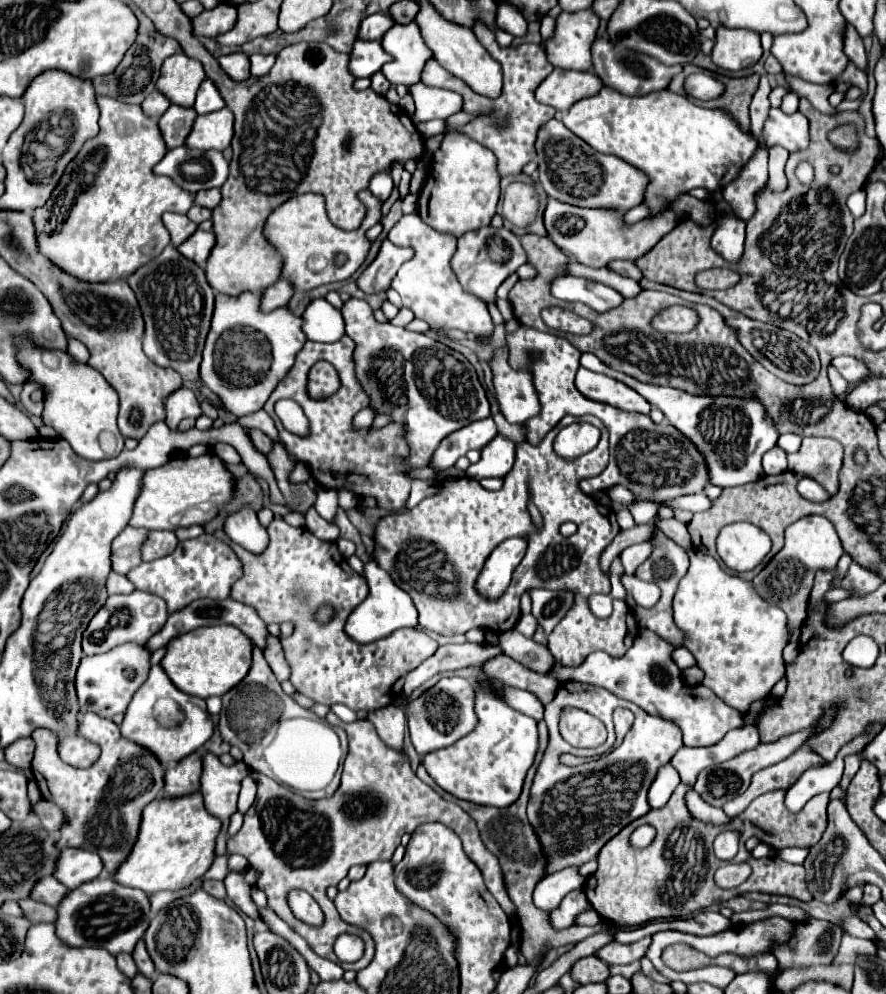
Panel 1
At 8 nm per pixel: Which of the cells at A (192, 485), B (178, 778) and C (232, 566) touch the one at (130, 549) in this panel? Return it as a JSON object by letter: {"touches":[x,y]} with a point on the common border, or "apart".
{"A":{"touches":[139,526]},"B":"apart","C":{"touches":[135,567]}}

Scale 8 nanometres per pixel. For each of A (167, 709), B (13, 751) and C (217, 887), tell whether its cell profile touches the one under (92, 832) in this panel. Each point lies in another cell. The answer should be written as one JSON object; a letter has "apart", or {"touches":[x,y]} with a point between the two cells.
{"A":{"touches":[141,746]},"B":{"touches":[33,751]},"C":"apart"}

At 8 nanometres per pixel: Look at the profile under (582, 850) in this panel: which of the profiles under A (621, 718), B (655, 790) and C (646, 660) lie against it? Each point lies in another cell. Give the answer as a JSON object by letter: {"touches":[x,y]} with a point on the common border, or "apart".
{"A":{"touches":[614,725]},"B":{"touches":[651,784]},"C":{"touches":[631,702]}}

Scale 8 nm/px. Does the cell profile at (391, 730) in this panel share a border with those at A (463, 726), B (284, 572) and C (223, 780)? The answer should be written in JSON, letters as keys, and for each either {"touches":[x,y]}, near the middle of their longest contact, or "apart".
{"A":{"touches":[404,713]},"B":{"touches":[380,708]},"C":"apart"}

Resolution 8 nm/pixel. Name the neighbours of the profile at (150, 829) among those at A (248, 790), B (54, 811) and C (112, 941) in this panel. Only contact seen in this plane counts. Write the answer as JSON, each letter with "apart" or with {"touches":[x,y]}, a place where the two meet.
{"A":"apart","B":"apart","C":{"touches":[130,886]}}

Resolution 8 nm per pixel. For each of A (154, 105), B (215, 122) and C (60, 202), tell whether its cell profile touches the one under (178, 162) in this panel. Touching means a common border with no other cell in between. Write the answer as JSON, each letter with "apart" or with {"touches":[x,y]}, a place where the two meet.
{"A":"apart","B":{"touches":[202,149]},"C":{"touches":[170,176]}}

